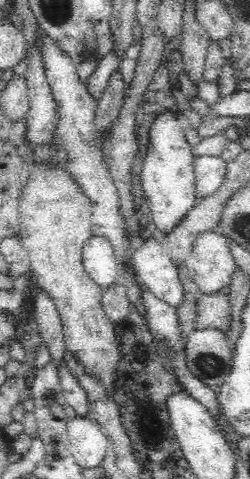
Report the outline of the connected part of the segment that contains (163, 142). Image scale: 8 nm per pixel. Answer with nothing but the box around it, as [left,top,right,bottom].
[141,108,195,234]

